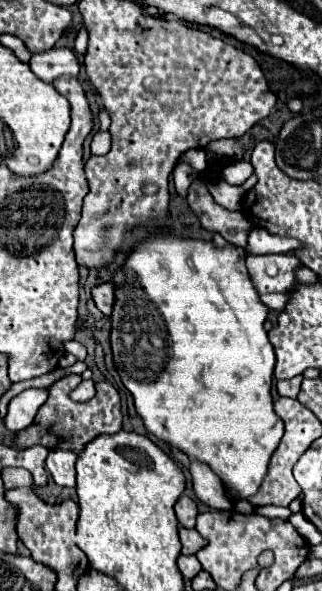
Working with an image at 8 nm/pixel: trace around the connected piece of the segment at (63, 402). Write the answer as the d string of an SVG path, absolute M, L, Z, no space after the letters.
M69 375L49 387L49 399L39 409L35 421L17 433L17 445L33 447L45 445L47 449L69 449L83 451L83 447L101 433L117 433L121 429L121 401L119 393L111 383L95 383L95 397L85 403L75 403L69 399L69 393L81 383L81 375Z

